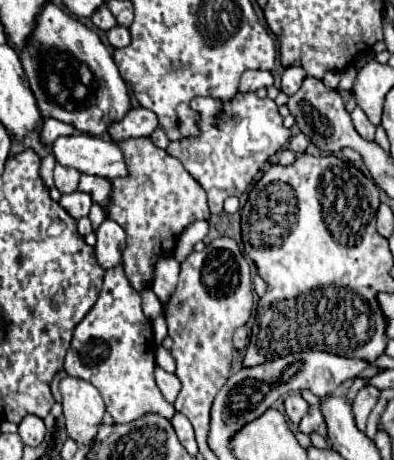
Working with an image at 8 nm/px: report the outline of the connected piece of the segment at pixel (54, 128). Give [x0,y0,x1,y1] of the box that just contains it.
[42,117,76,143]

